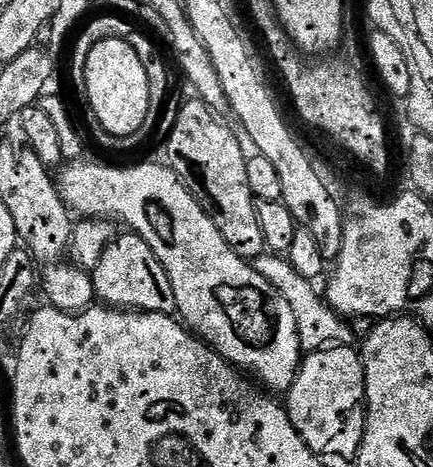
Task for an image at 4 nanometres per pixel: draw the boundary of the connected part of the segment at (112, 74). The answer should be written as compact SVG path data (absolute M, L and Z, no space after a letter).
M126 38L100 40L92 46L86 63L86 93L100 126L108 134L128 138L142 131L144 117L152 111L152 72L140 62L134 44L122 39Z

